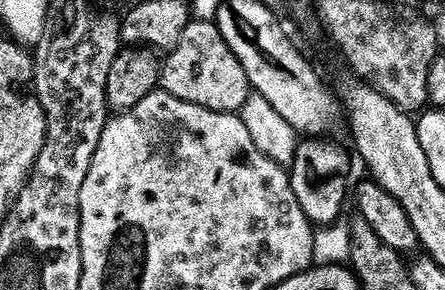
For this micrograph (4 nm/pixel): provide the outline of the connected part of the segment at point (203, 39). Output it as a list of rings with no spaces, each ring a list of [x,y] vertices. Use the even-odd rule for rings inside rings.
[[[196,18],[190,19],[183,34],[179,34],[179,42],[164,53],[159,88],[167,94],[175,94],[175,98],[183,102],[195,102],[216,112],[234,114],[240,113],[251,91],[239,58],[235,58],[231,46],[223,42],[223,34],[219,34],[216,23]]]

